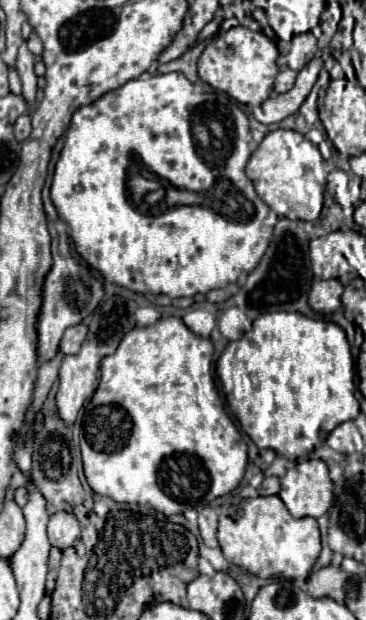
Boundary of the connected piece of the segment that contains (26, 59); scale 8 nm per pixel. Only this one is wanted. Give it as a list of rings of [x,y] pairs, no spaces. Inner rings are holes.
[[[28,40],[22,42],[20,52],[18,52],[18,60],[16,60],[16,70],[20,74],[22,80],[22,94],[30,106],[30,110],[34,110],[34,98],[36,98],[36,80],[38,76],[34,74],[34,54],[28,50]]]

